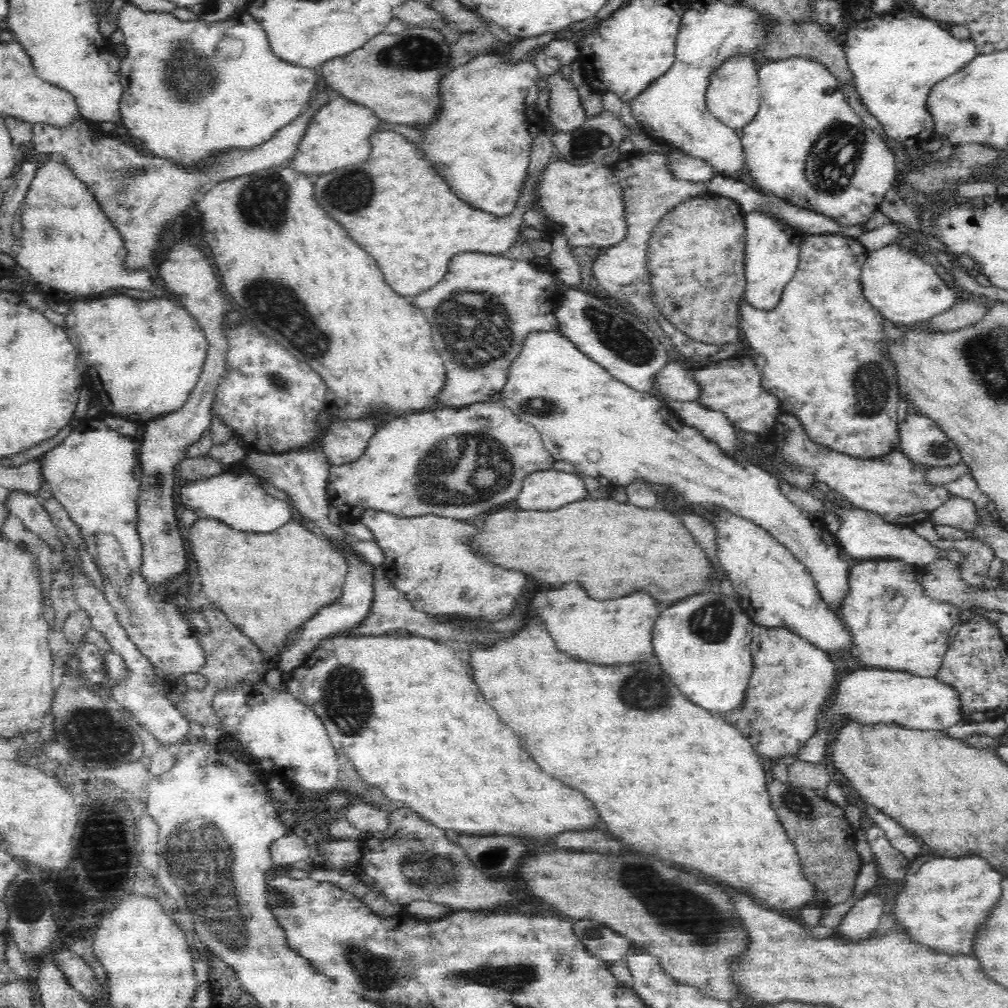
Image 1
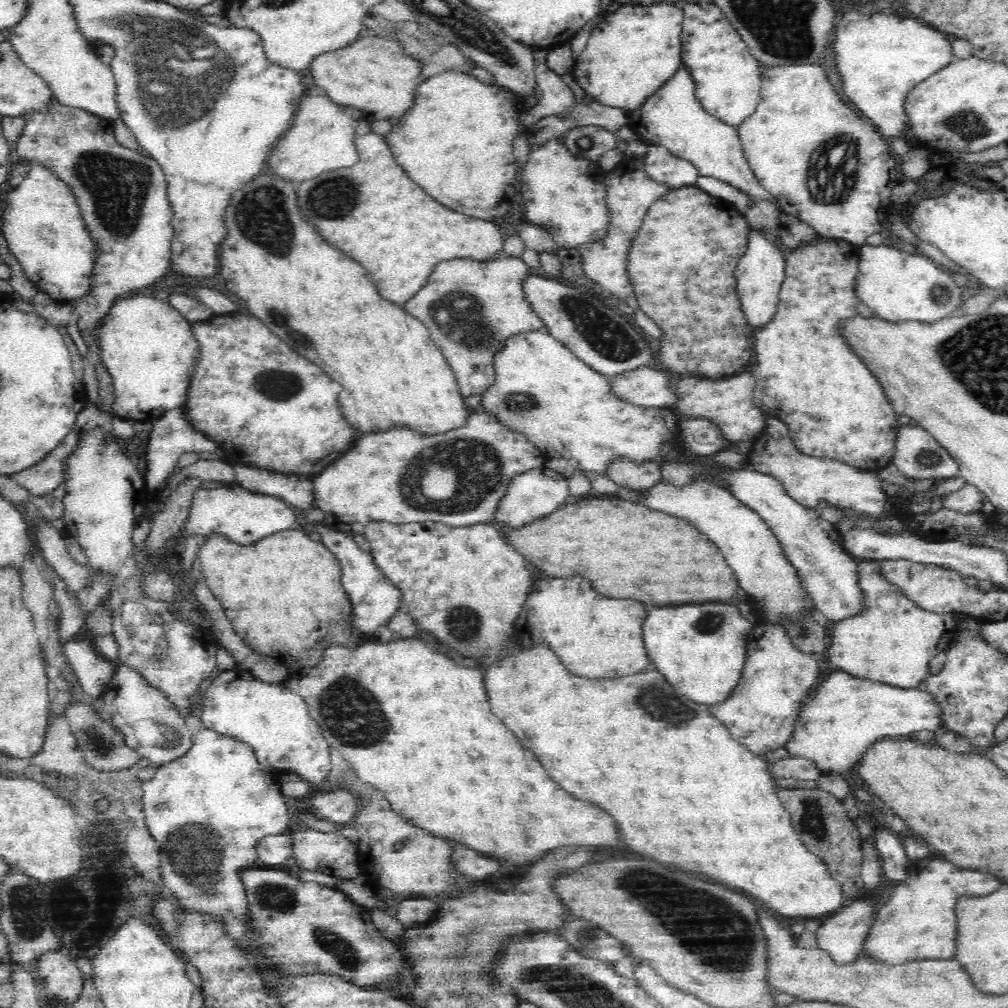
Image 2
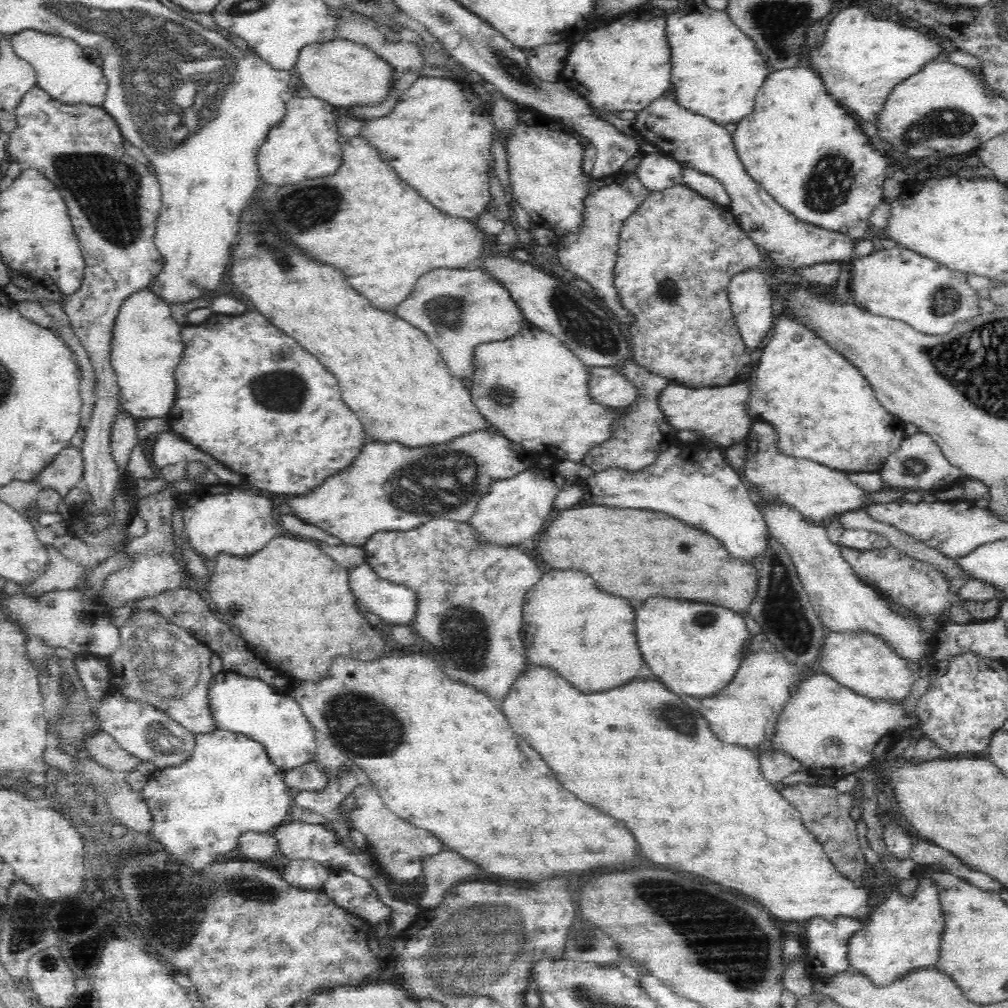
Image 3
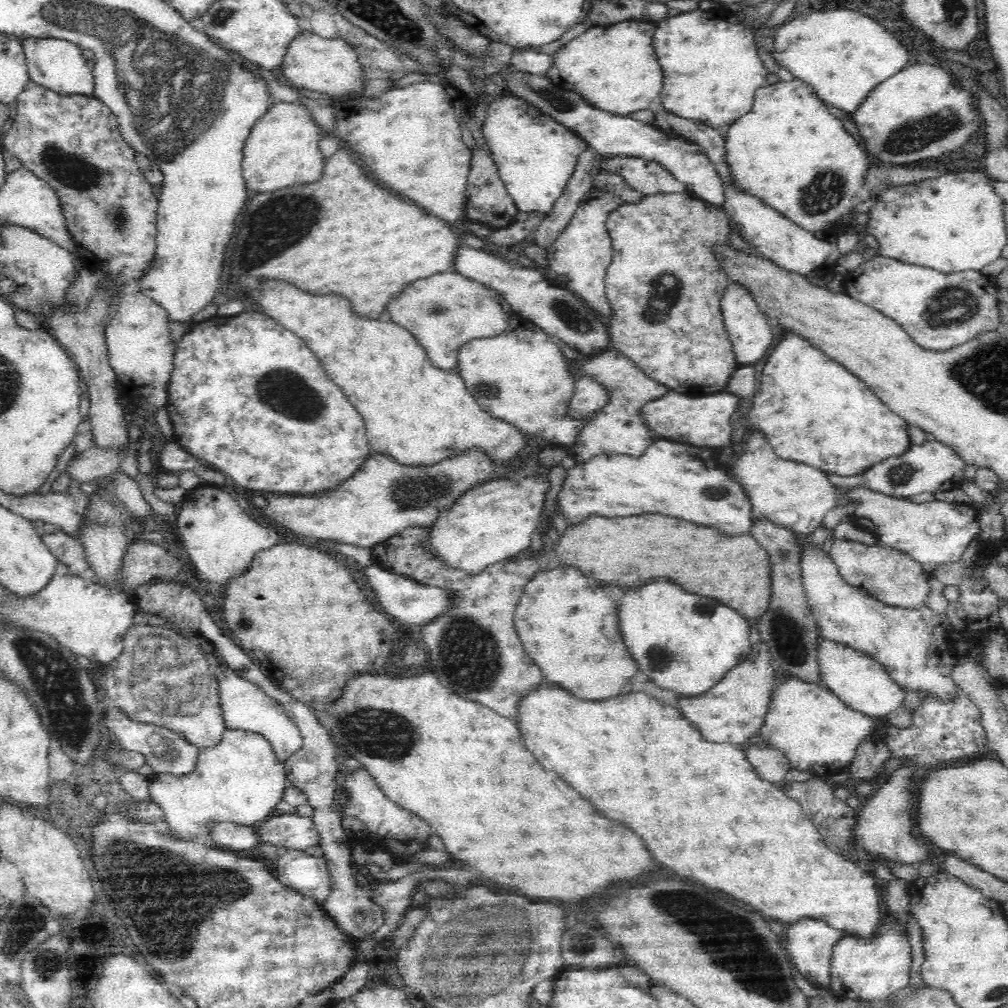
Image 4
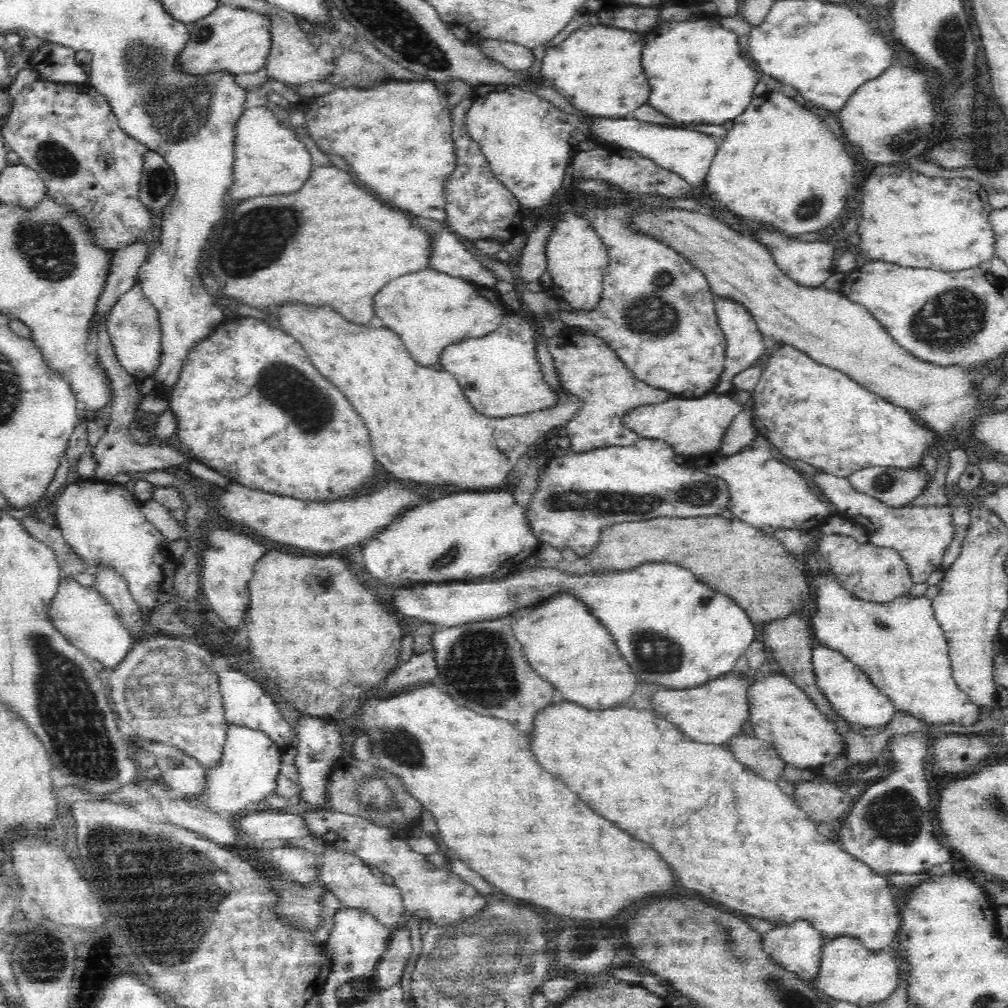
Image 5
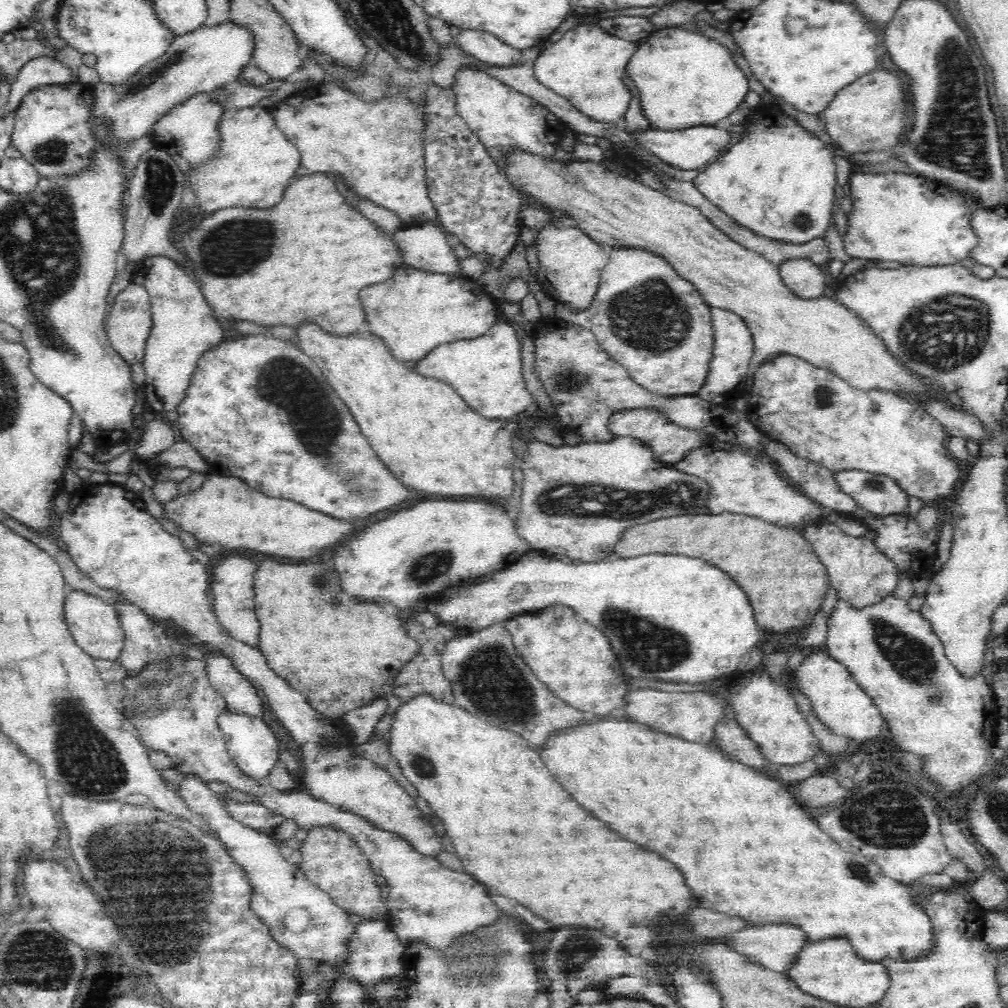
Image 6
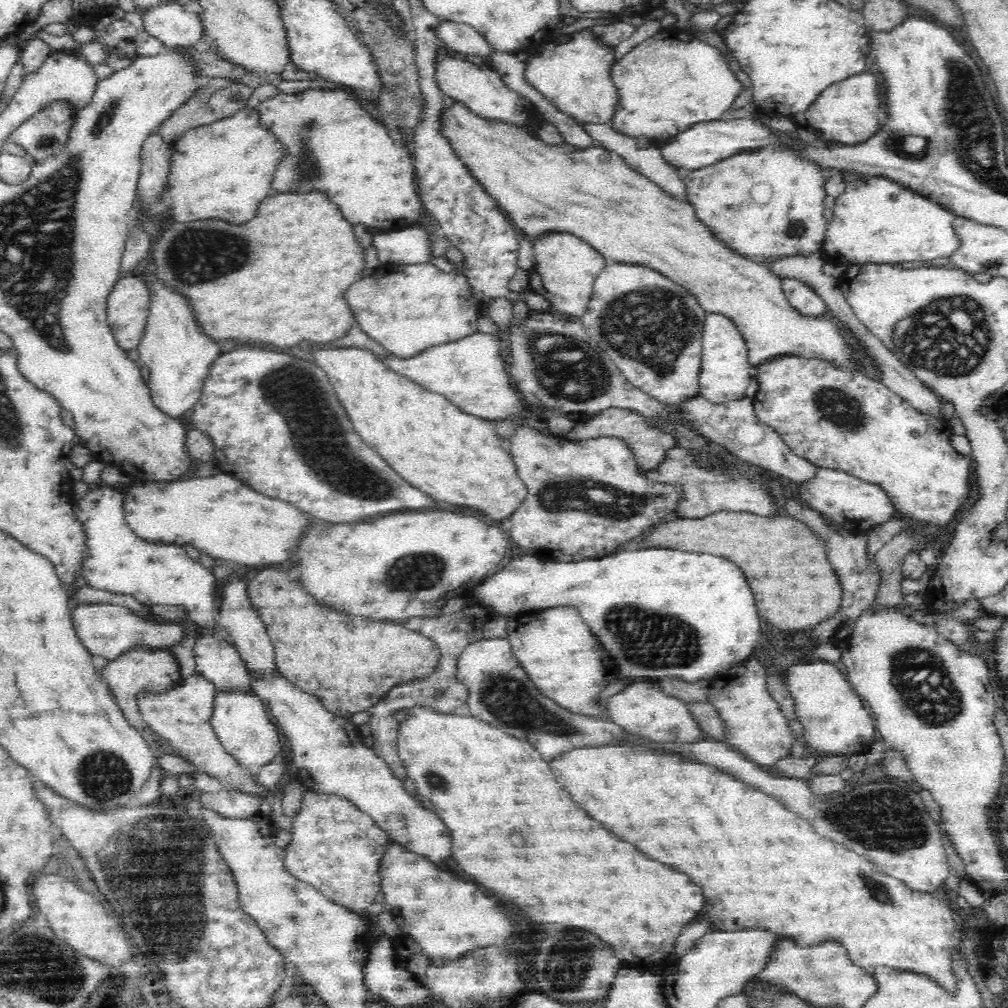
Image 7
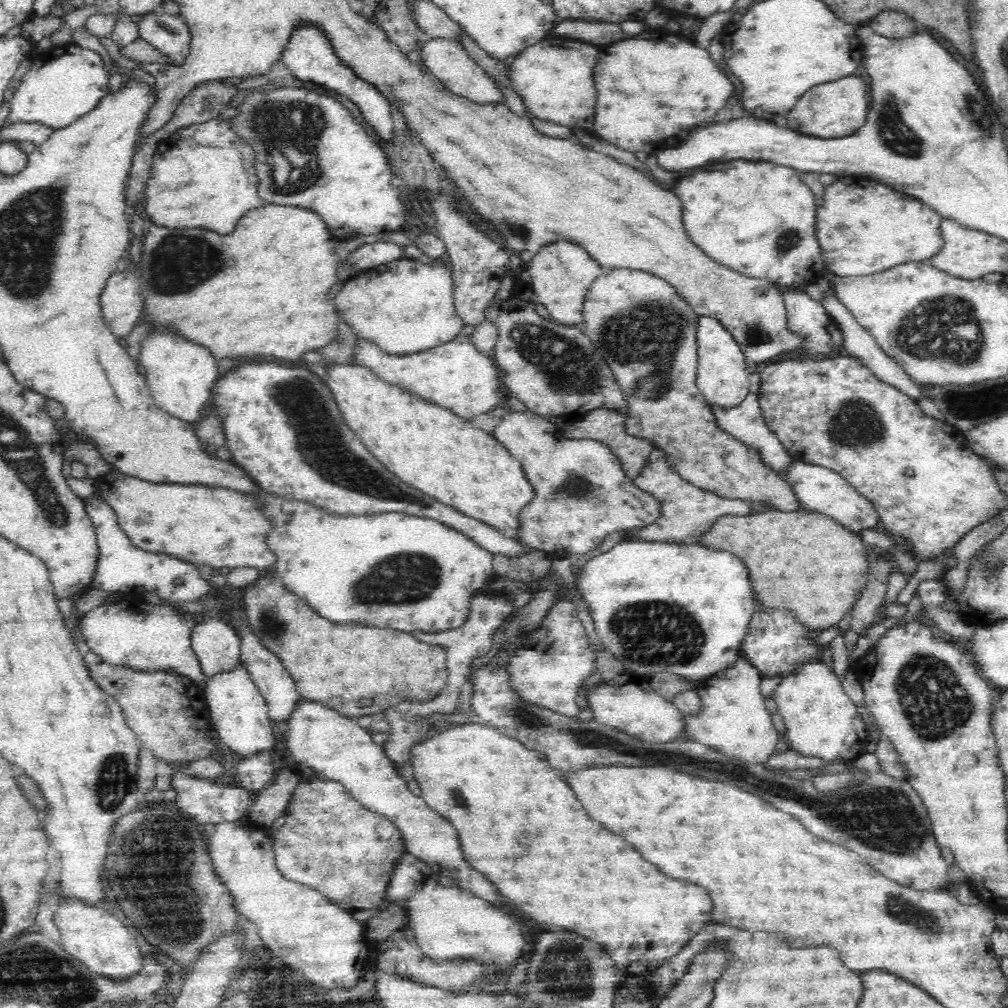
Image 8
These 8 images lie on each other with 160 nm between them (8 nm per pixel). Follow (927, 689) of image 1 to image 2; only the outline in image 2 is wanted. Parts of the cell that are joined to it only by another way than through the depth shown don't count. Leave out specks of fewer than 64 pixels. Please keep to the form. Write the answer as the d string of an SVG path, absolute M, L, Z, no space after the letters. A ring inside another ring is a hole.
M839 671L814 688L785 748L792 757L813 760L826 775L840 775L860 760L860 754L872 742L884 736L909 737L920 730L941 728L941 712L939 702L924 686L904 688Z

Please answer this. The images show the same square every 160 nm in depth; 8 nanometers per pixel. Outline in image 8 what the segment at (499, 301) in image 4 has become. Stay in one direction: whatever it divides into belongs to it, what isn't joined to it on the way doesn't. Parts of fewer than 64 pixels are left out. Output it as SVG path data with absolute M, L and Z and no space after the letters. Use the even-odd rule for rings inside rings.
M402 258L367 269L351 278L337 292L333 302L343 322L350 325L360 340L369 341L391 355L406 355L446 344L461 335L466 323L456 313L454 291L453 276L445 264L437 261L428 265L416 259Z

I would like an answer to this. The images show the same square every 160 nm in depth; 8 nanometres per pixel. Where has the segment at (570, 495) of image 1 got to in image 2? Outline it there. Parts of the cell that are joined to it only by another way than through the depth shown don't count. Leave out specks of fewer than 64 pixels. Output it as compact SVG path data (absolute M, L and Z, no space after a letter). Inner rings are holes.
M545 466L515 476L506 494L502 497L493 523L499 529L505 529L506 527L520 528L520 526L524 526L524 524L528 524L528 522L532 522L540 516L546 516L546 514L558 510L560 506L566 504L566 498L570 496L568 479L568 476L566 477Z

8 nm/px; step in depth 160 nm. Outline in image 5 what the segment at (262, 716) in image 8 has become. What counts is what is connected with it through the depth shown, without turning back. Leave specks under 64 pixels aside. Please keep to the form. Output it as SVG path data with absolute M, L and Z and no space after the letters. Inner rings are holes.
M229 725L227 737L220 762L216 767L206 768L205 788L196 795L182 795L167 788L178 800L191 802L193 806L201 806L212 810L220 817L225 817L236 822L236 817L252 808L267 797L275 794L281 771L282 750L274 744L265 732L254 730L245 726Z

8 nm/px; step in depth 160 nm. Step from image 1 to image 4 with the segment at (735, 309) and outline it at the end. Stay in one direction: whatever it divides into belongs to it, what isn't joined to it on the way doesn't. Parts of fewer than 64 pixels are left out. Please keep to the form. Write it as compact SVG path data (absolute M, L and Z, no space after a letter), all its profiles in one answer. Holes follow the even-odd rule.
M688 190L662 192L618 207L609 214L606 226L613 244L613 259L605 276L606 294L614 310L608 323L612 348L633 360L650 379L676 392L699 397L724 391L738 370L720 310L720 300L732 280L716 253L716 246L731 246L727 212Z

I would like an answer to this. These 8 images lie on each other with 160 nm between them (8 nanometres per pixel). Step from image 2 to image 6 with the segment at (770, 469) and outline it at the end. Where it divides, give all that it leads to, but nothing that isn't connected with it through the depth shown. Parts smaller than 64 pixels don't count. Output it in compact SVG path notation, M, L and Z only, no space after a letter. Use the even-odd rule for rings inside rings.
M713 438L710 444L707 444L704 448L692 449L688 456L673 465L686 474L703 478L711 486L706 511L712 514L731 512L739 515L748 515L760 518L770 524L784 528L792 527L800 531L804 530L808 525L814 525L818 521L822 521L824 513L822 513L818 503L812 501L806 495L800 494L798 490L790 485L790 481L782 473L782 470L774 464L771 456L767 453L767 448L761 447L760 449L750 450L735 444L724 444L722 446L722 443L718 443Z

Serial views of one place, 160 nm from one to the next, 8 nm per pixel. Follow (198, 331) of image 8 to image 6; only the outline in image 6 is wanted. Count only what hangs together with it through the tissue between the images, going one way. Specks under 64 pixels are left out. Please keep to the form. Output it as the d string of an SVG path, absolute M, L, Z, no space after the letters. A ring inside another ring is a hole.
M324 172L294 178L287 186L282 202L272 206L270 212L258 210L266 208L234 206L217 210L194 230L181 236L179 247L182 246L180 249L186 252L189 260L184 269L200 284L208 305L222 324L228 320L247 320L264 327L284 325L296 328L305 321L314 321L332 335L352 335L367 322L359 292L392 278L400 267L406 265L403 250L395 238L386 236L374 222L354 210Z

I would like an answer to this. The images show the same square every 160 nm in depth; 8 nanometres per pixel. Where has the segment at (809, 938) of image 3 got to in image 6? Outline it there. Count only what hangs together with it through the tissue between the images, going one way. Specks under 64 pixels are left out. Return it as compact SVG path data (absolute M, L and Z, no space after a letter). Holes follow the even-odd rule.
M784 924L754 925L742 929L729 937L729 944L734 950L745 954L752 962L757 962L774 972L788 972L808 944L806 933L798 926L784 926Z

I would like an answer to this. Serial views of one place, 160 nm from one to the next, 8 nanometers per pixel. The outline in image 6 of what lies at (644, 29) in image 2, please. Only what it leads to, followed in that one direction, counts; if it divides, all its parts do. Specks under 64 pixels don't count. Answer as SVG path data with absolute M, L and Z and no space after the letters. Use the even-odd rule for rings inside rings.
M578 24L541 52L534 70L544 86L567 98L582 114L599 123L622 124L632 100L632 92L624 84L626 67L637 50L638 41L624 40L599 24Z

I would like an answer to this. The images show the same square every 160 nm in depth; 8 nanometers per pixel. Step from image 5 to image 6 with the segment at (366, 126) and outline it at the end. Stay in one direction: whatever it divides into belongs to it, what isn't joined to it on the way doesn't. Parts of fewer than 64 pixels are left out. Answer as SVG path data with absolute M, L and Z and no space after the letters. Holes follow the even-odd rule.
M327 78L322 86L316 86L312 92L305 91L295 97L282 100L270 111L277 127L302 154L300 166L295 174L296 179L314 172L342 174L346 184L358 194L358 198L372 200L374 204L396 212L406 222L407 228L418 227L438 216L438 211L429 197L424 162L424 144L427 139L426 105L416 104L409 96L394 89L386 92L379 99L378 102L365 102L343 84L339 85Z

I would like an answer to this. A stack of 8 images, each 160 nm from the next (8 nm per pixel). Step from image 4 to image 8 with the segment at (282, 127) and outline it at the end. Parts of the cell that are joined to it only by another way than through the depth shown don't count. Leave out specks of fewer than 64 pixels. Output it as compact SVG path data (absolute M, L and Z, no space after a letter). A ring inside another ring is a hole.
M221 116L213 118L208 122L193 124L192 126L174 132L172 136L161 139L157 143L157 149L153 154L151 168L152 178L150 178L150 182L148 182L148 190L146 190L146 198L148 198L148 202L146 202L146 206L138 206L137 208L137 212L141 212L140 217L142 220L146 220L146 226L144 226L144 228L147 230L150 226L164 226L164 228L199 227L207 228L207 230L214 230L214 232L220 232L220 234L228 234L228 232L232 232L232 230L236 228L238 220L240 220L246 212L261 207L266 203L260 198L257 188L254 188L254 182L259 182L259 180L254 180L254 174L257 174L257 172L250 172L250 168L256 166L256 164L250 164L250 158L255 158L254 154L255 152L253 146L251 146L251 142L245 140L245 138L241 138L241 136L233 130L233 118L224 119Z

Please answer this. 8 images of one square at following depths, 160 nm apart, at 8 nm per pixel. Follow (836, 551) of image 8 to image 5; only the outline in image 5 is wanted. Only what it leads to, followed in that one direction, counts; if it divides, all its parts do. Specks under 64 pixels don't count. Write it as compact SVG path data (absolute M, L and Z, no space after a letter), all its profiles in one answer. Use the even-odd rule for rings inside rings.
M730 515L683 519L658 517L646 522L614 524L602 528L602 538L592 552L582 558L596 566L594 573L630 570L646 562L682 564L698 580L738 602L752 622L786 618L792 610L808 604L811 596L806 584L805 559L788 556L774 537Z

